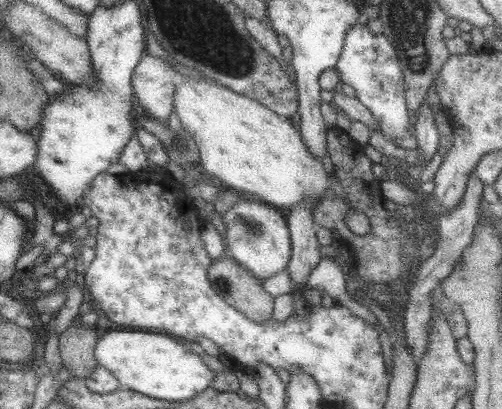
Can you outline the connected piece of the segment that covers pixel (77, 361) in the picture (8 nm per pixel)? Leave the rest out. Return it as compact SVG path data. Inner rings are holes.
M74 320L58 335L58 350L64 367L73 378L87 377L97 366L94 358L94 345L100 336L93 333L91 326L81 325Z

